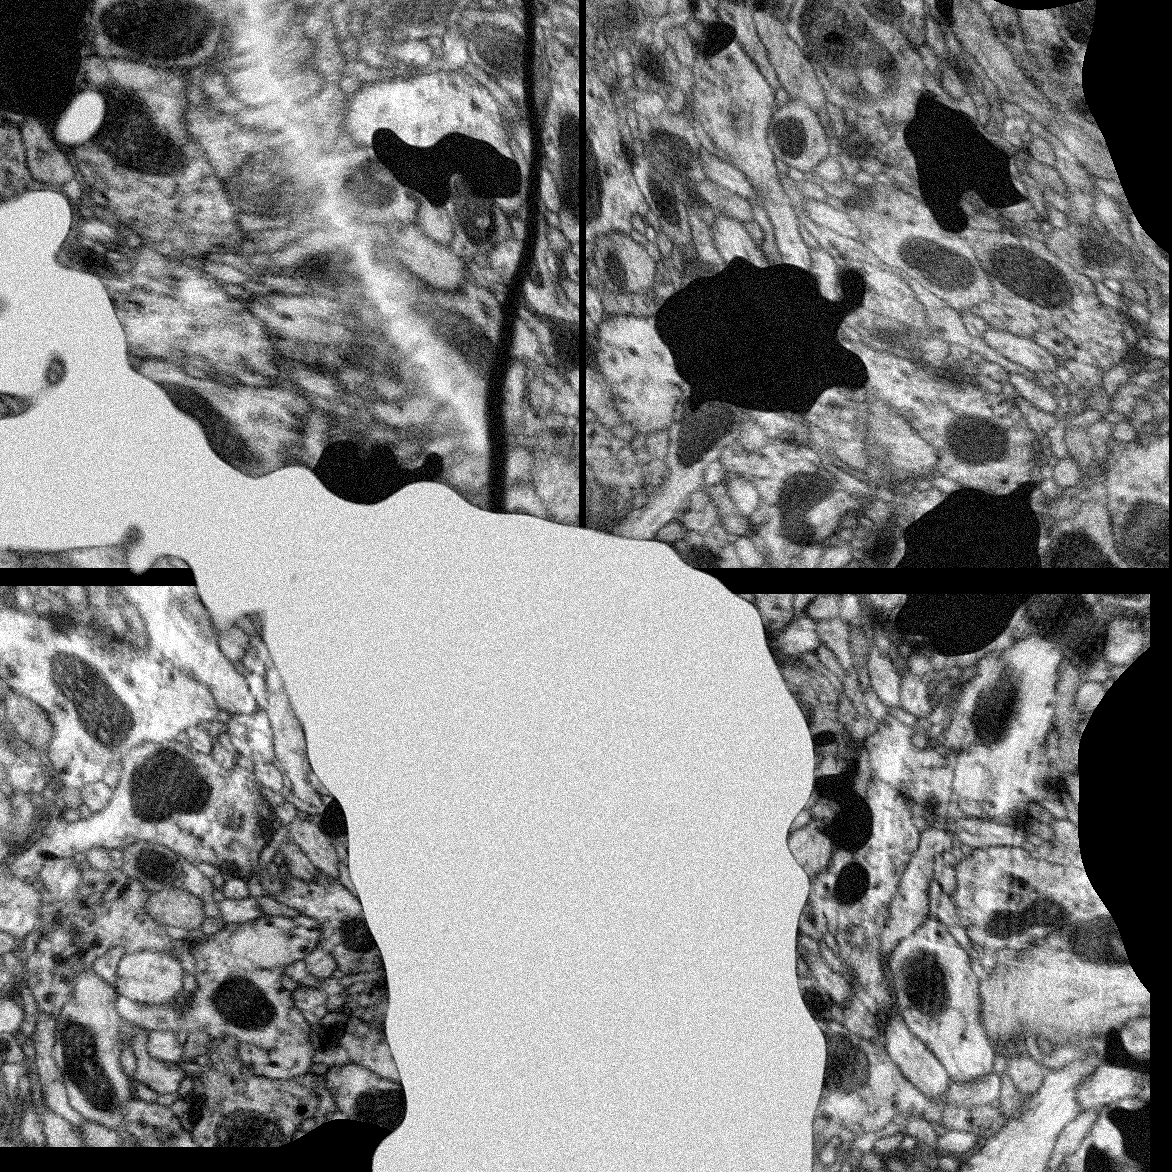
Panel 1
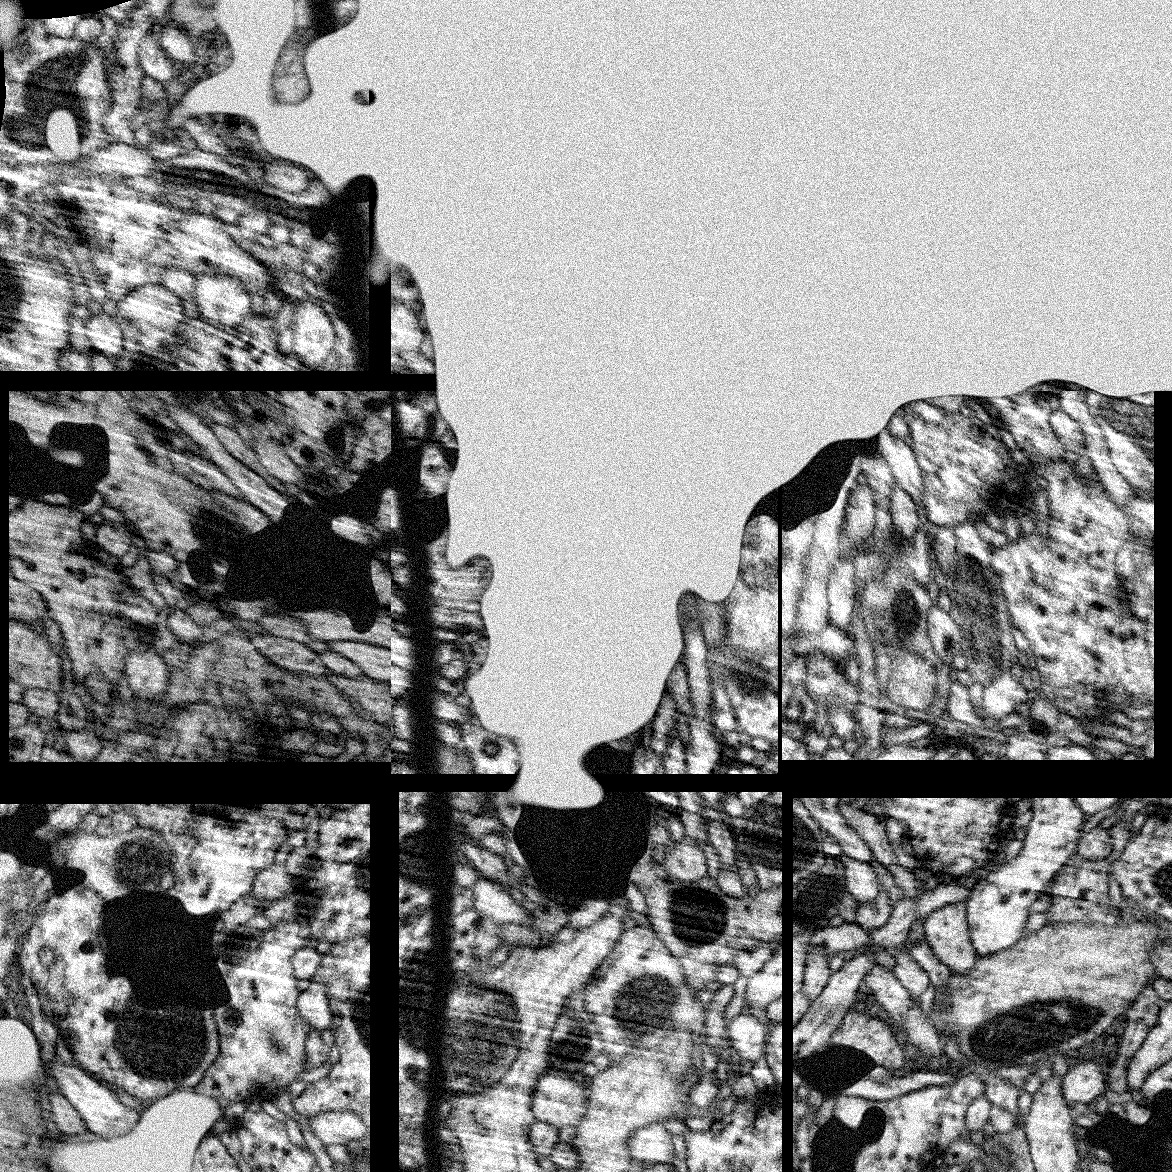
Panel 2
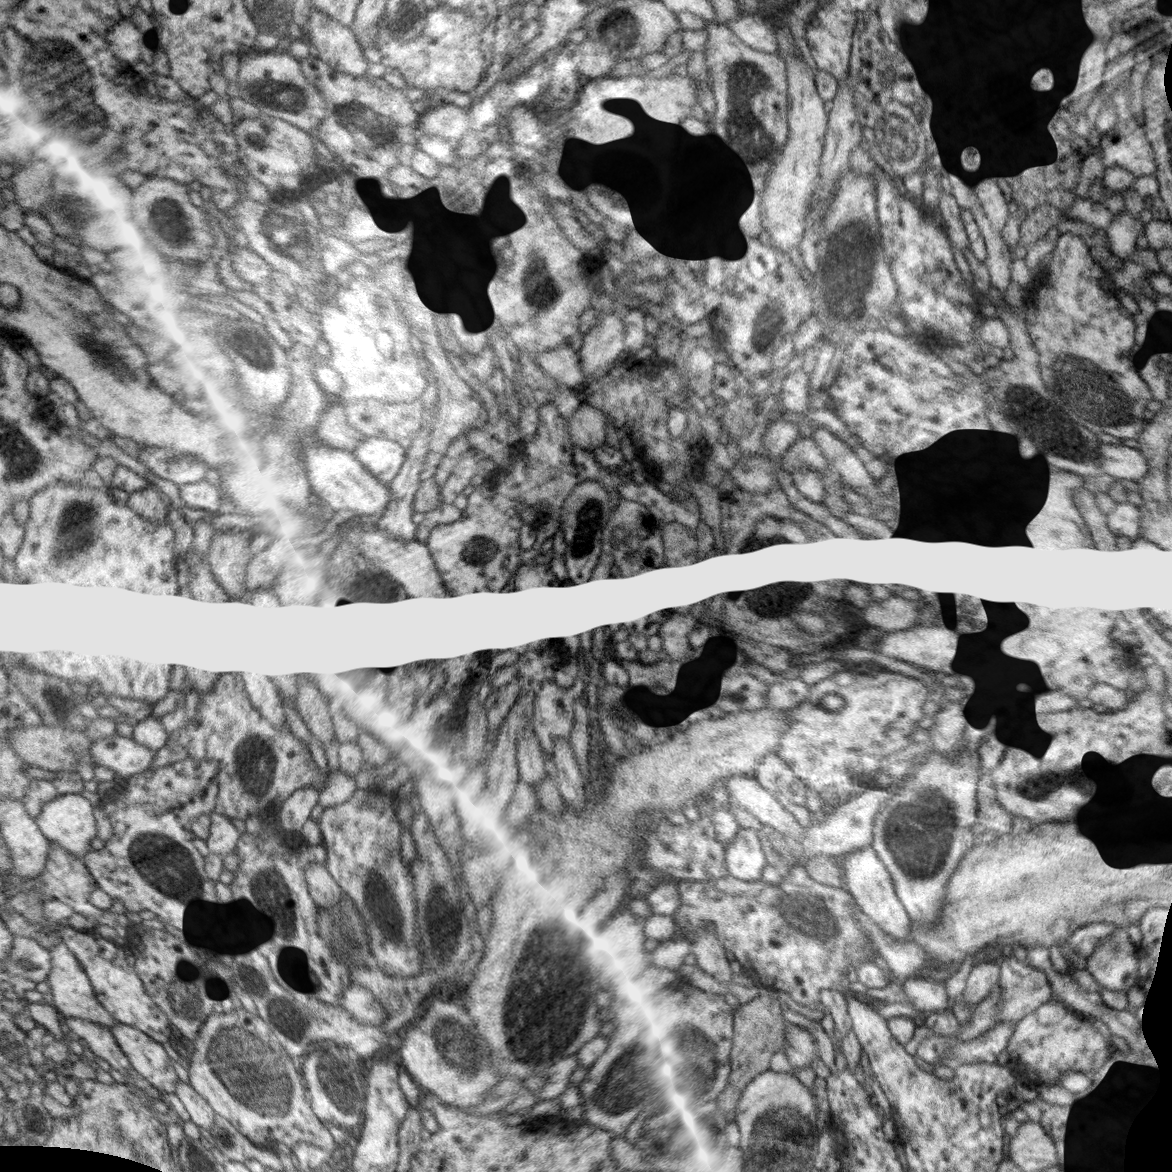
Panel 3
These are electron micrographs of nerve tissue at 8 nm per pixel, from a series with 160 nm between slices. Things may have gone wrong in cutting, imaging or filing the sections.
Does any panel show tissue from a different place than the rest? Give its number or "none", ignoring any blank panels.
none

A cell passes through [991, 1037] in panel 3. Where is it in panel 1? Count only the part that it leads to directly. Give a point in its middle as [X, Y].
[1069, 1137]

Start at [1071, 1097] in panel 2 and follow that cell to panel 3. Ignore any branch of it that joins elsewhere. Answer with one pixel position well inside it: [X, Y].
[1021, 990]

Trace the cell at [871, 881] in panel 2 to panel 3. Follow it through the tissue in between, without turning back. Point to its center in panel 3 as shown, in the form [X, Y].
[760, 804]

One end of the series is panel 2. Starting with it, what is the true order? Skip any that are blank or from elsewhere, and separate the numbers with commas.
2, 3, 1

